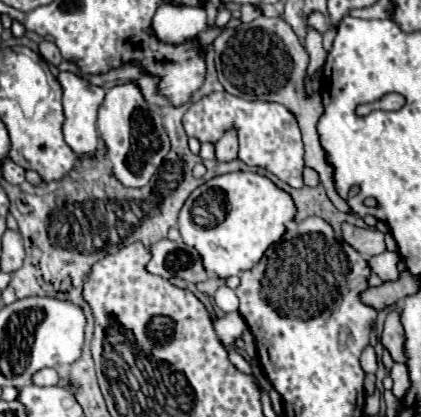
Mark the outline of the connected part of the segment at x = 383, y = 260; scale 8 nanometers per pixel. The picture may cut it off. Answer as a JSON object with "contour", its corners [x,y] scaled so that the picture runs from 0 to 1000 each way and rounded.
{"contour":[[[907,604],[907,609],[893,609],[874,624],[874,638],[884,643],[884,652],[893,652],[907,671],[941,671],[945,667],[945,628],[950,628],[950,614],[941,604]]]}

